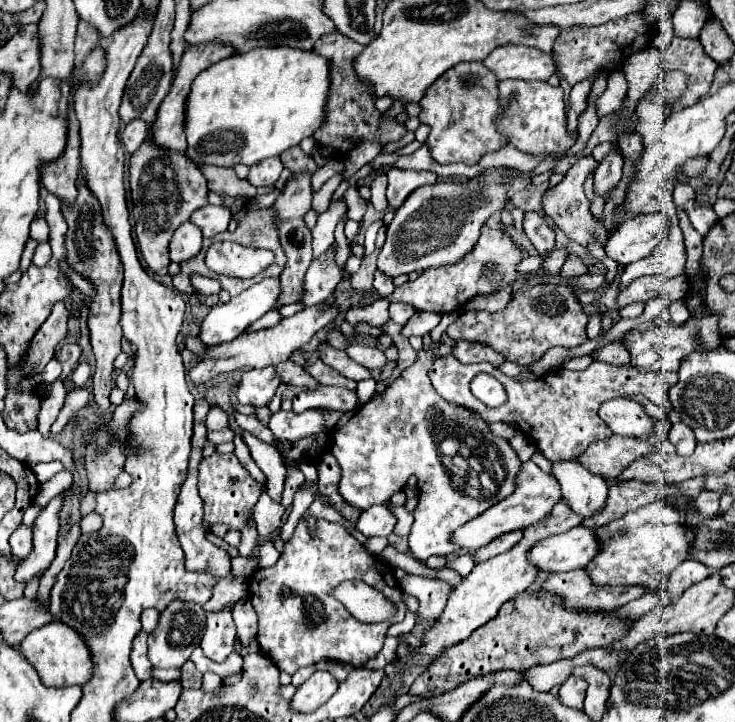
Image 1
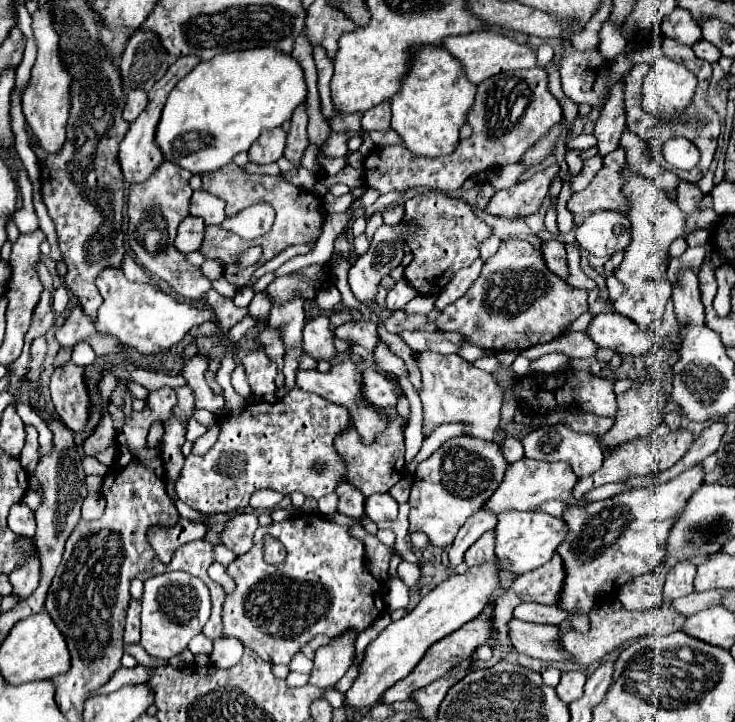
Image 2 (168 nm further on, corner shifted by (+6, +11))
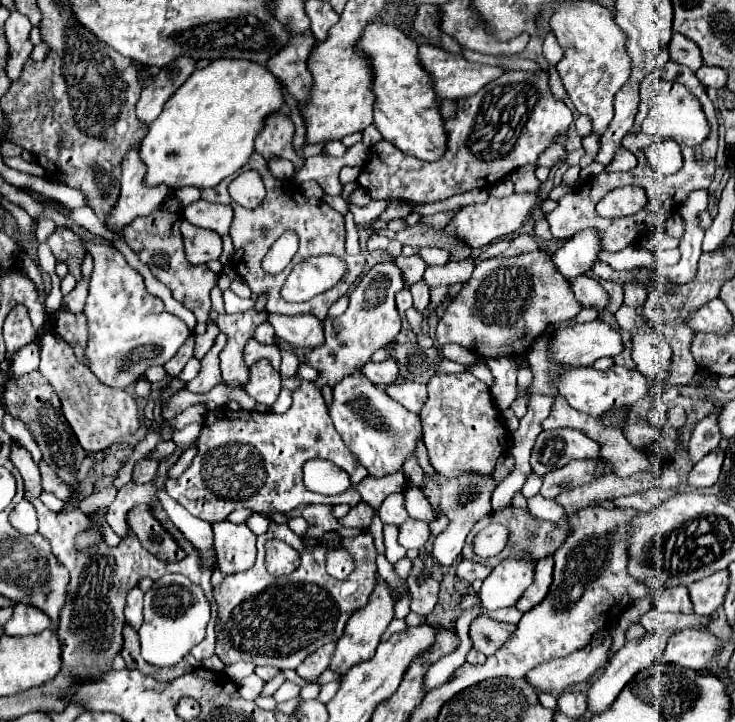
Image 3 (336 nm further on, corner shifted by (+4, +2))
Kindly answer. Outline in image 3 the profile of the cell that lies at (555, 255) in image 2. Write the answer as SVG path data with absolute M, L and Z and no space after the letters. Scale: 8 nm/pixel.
M580 275L580 277L572 279L570 285L582 307L594 307L598 313L602 313L608 307L610 295L604 291L604 287L598 281L594 281L586 275Z

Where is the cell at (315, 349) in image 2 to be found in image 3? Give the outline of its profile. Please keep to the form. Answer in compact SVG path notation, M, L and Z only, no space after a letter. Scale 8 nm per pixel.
M268 313L268 323L274 327L276 337L284 339L286 343L302 349L314 349L324 343L322 323L310 313L298 313L284 321L280 313Z

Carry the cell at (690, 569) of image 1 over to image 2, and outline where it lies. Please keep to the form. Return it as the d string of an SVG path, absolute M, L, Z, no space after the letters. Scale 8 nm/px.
M678 562L666 576L664 598L674 600L694 592L694 584L692 584L694 574L696 574L696 566L692 562Z

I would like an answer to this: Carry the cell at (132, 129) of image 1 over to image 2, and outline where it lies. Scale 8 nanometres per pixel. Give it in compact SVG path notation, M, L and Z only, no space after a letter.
M132 90L132 92L128 94L128 98L126 98L126 106L124 106L124 112L122 112L124 120L126 120L128 124L132 124L132 122L140 116L140 112L144 112L146 104L148 104L146 92L144 92L144 90Z

